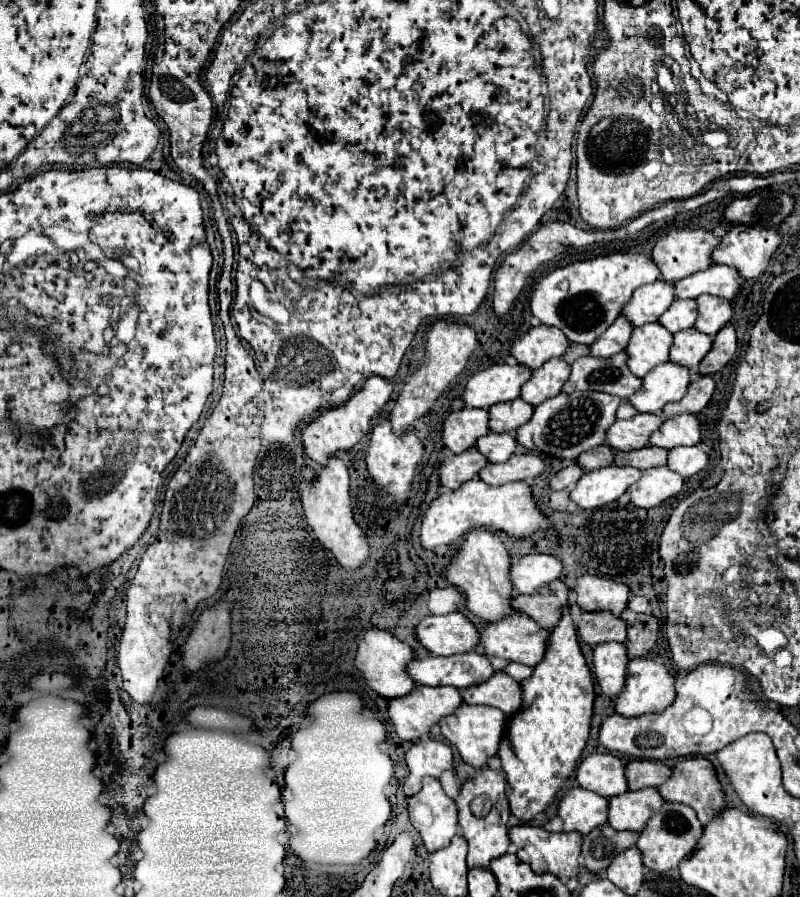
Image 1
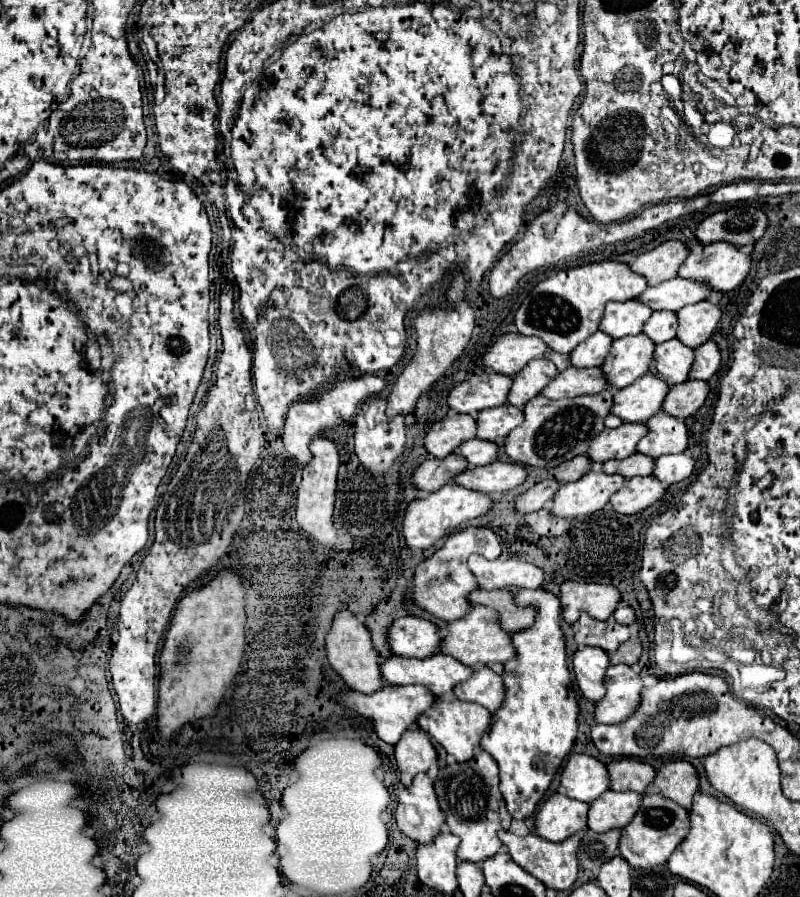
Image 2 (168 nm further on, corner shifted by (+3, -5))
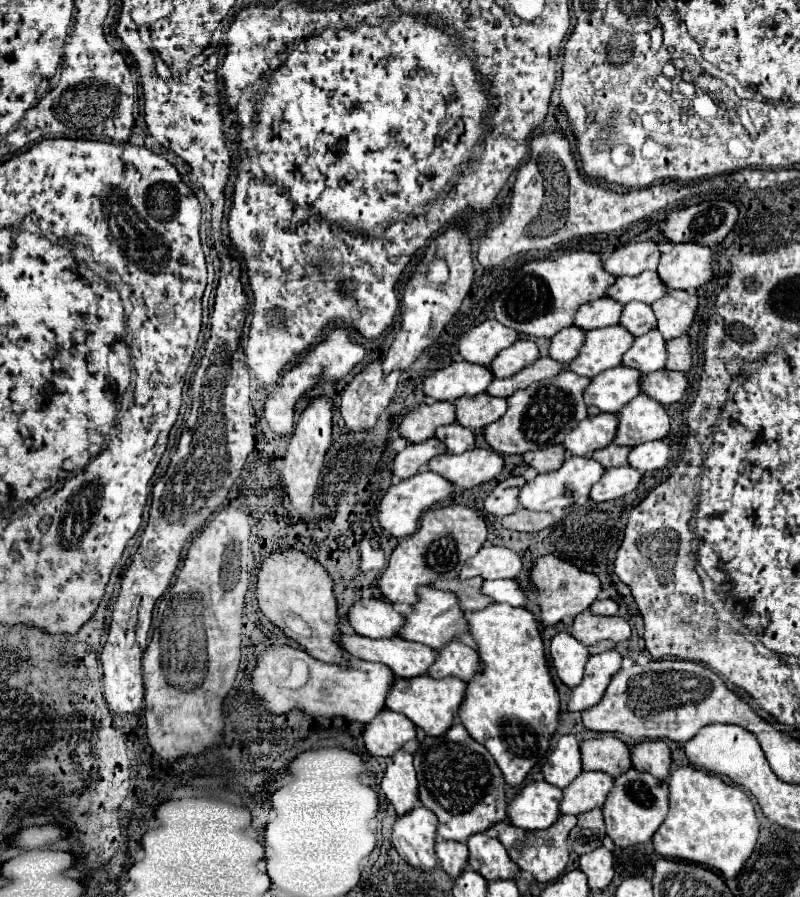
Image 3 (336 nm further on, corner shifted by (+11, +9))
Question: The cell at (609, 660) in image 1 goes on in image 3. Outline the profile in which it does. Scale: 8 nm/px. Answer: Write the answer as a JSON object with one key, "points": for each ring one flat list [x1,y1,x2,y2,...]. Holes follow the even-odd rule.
{"points":[[558,632,552,638,550,654,558,678,570,688,580,684,580,680,584,678,584,664,590,658,588,648,580,644,580,640,576,640,572,634]]}

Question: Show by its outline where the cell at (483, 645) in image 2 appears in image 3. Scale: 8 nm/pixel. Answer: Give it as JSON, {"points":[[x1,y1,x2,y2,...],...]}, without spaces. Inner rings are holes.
{"points":[[418,588,418,600,420,602,414,606,414,612,406,616,406,626,400,630,402,638,440,650,444,648,444,644,470,632,464,610,460,610,460,602,454,592,436,590,436,588]]}

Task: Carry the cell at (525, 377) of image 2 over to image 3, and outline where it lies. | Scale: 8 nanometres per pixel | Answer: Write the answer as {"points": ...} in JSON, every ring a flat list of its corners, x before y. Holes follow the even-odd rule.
{"points":[[520,338,510,348,504,348,496,356,496,360,492,360,490,370,494,372,496,378,508,378,508,376,514,376,516,372,520,372,522,368,526,368,528,364,532,364,538,358,540,358,538,346,532,340]]}

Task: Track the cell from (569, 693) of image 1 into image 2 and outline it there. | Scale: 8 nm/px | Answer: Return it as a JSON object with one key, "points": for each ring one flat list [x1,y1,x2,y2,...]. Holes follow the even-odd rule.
{"points":[[542,588,532,590,532,598,538,600,536,620,532,626,510,634,516,654,504,662,506,696,500,708,492,712,490,728,480,740,480,746,500,766,500,792,516,820,534,812,578,732,578,704,576,698,568,698,570,670,564,634,558,626,560,600]]}

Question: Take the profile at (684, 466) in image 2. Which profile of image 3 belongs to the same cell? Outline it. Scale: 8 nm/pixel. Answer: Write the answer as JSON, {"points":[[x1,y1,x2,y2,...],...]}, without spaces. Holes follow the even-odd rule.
{"points":[[662,440,648,442,634,446,630,452,630,466,634,466,640,472,652,472,658,468,664,468,670,460,670,446]]}

